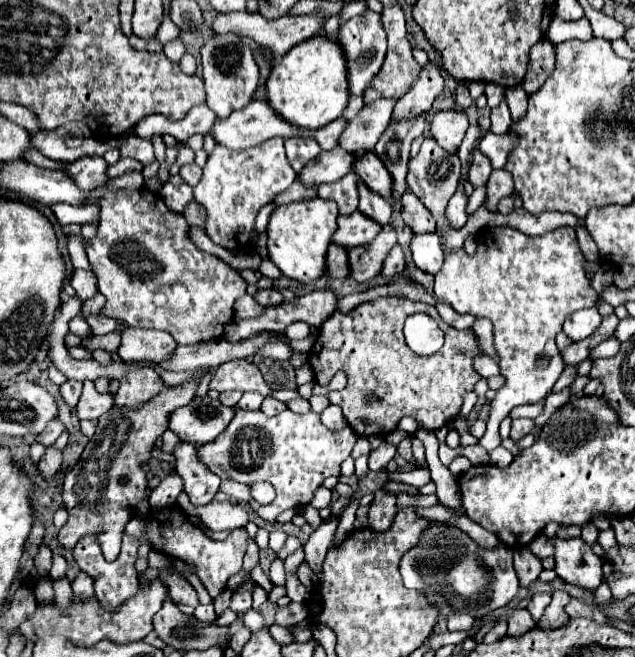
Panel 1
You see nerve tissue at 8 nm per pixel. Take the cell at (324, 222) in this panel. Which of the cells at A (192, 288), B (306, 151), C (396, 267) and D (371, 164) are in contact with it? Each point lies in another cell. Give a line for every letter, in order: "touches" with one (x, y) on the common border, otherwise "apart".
A: apart
B: apart
C: apart
D: apart

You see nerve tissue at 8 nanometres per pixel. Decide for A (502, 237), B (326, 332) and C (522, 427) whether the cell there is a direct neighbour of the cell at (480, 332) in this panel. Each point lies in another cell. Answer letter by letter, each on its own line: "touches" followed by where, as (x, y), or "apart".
A: touches (493, 336)
B: touches (476, 339)
C: apart

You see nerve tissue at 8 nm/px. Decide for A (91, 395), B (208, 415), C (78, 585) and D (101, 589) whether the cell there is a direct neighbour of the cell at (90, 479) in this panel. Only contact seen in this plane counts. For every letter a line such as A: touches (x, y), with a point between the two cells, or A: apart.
A: touches (105, 412)
B: touches (176, 409)
C: apart
D: touches (100, 545)

